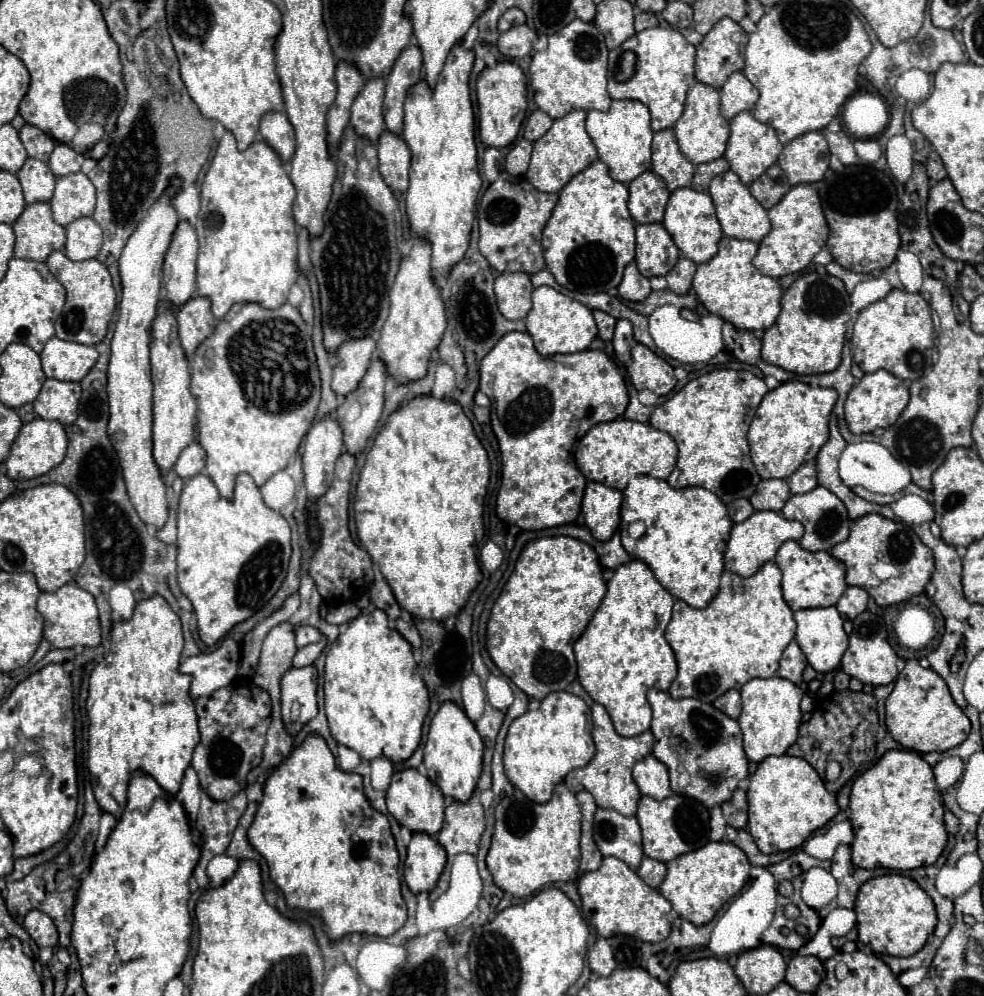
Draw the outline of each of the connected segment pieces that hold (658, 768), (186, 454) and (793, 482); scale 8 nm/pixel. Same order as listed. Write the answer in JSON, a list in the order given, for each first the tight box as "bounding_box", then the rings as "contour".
[{"bounding_box":[632,755,672,799],"contour":[[[646,755],[644,759],[640,759],[632,771],[634,771],[634,781],[642,795],[648,795],[652,799],[666,799],[668,795],[672,795],[668,769],[654,755]]]},{"bounding_box":[174,441,206,479],"contour":[[[194,441],[182,449],[182,453],[174,465],[174,471],[178,473],[178,477],[190,479],[192,475],[198,475],[204,469],[204,463],[206,463],[206,451],[202,449],[202,445],[198,441]]]},{"bounding_box":[788,463,818,495],"contour":[[[808,463],[808,465],[802,465],[798,471],[794,471],[794,475],[788,479],[788,485],[790,485],[790,491],[794,495],[812,491],[812,487],[818,485],[818,477],[816,477],[814,465]]]}]

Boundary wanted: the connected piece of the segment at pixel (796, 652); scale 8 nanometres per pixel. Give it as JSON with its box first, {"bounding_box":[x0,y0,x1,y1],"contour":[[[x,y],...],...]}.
{"bounding_box":[778,641,808,685],"contour":[[[792,641],[782,653],[778,675],[792,681],[794,685],[800,685],[802,683],[802,671],[806,669],[806,665],[808,665],[808,661],[806,661],[800,645],[796,641]]]}

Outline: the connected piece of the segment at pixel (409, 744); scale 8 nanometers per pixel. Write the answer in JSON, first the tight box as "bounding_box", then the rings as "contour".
{"bounding_box":[324,609,430,761],"contour":[[[382,609],[354,617],[352,623],[348,623],[346,631],[342,631],[330,645],[324,671],[324,697],[332,737],[340,745],[358,751],[364,761],[372,761],[382,755],[390,761],[404,761],[414,753],[422,739],[422,725],[430,707],[428,689],[418,673],[412,645],[396,629],[390,627],[388,615]]]}

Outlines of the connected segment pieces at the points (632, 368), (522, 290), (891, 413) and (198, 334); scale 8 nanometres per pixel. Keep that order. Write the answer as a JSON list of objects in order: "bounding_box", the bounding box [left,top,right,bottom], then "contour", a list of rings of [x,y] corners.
[{"bounding_box":[628,343,676,395],"contour":[[[640,343],[632,349],[632,363],[628,365],[628,377],[638,391],[650,389],[656,395],[666,395],[676,387],[672,365]]]},{"bounding_box":[496,273,532,319],"contour":[[[502,273],[496,277],[496,303],[506,319],[524,319],[532,307],[528,273]]]},{"bounding_box":[846,369,910,435],"contour":[[[878,369],[874,373],[866,373],[852,387],[852,391],[848,393],[848,399],[846,399],[848,429],[856,435],[862,435],[862,433],[872,433],[878,427],[882,427],[882,429],[890,427],[896,423],[896,419],[900,417],[900,413],[908,405],[908,399],[910,399],[910,393],[908,393],[906,385],[898,377],[894,377],[892,373],[888,373],[884,369]]]},{"bounding_box":[176,297,216,357],"contour":[[[192,297],[176,311],[178,319],[178,335],[180,343],[188,357],[196,351],[196,347],[212,333],[212,327],[216,327],[216,317],[210,311],[210,299],[208,297]]]}]

